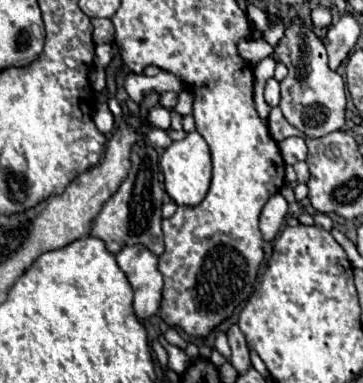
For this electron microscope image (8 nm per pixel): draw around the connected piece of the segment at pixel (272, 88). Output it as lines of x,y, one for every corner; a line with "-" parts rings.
269,78
265,84
265,100
269,106
279,104
279,82
275,78

